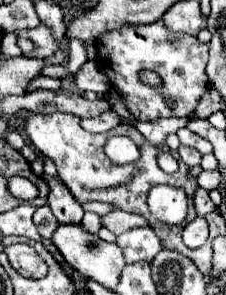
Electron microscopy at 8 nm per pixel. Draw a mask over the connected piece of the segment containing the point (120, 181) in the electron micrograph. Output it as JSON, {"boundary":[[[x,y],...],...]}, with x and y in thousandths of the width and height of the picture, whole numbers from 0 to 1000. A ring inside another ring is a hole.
{"boundary":[[[235,380],[226,393],[164,393],[164,386],[119,386],[119,400],[102,407],[111,427],[111,454],[128,468],[128,481],[155,495],[155,508],[208,536],[226,536],[252,563],[261,603],[279,610],[279,624],[314,644],[314,658],[358,685],[482,685],[509,692],[527,712],[553,719],[588,719],[615,725],[633,739],[650,739],[668,753],[668,766],[686,773],[686,739],[668,732],[659,705],[650,705],[650,651],[686,631],[686,624],[748,624],[748,631],[783,631],[810,637],[836,664],[836,678],[854,671],[854,651],[872,637],[863,603],[836,603],[827,583],[836,569],[810,556],[801,529],[783,515],[765,515],[757,502],[686,502],[668,495],[588,427],[571,420],[527,420],[527,434],[500,434],[473,454],[403,454],[385,441],[358,434],[358,400],[332,386],[279,386],[279,380]],[[482,461],[571,461],[624,508],[624,536],[588,556],[553,556],[553,563],[509,563],[491,556],[491,542],[456,522],[456,488],[473,481]],[[712,515],[748,515],[765,536],[783,536],[792,549],[792,576],[774,590],[730,590],[704,556],[695,556],[695,529]]]}

